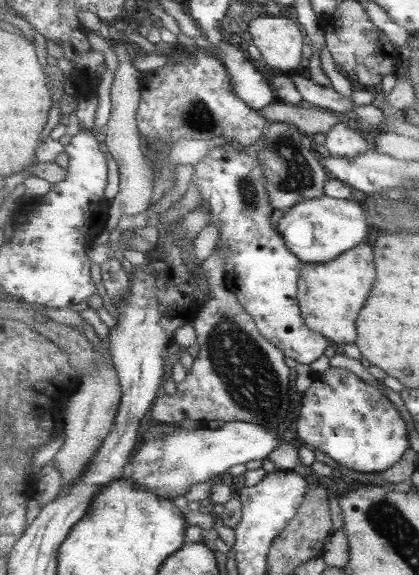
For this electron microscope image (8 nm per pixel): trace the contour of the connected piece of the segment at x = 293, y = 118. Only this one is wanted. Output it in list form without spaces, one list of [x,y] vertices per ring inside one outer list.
[[[280,104],[267,105],[258,111],[271,123],[286,123],[299,129],[304,135],[327,135],[336,125],[340,117],[330,110],[311,107],[307,104]]]

